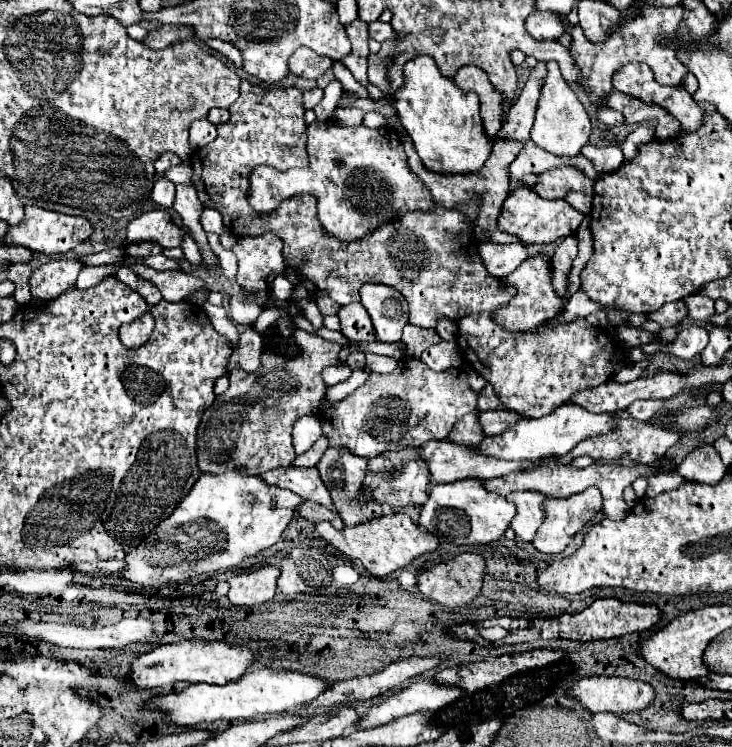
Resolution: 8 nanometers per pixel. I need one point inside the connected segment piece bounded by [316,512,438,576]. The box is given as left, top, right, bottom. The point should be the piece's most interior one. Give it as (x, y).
(391, 542)

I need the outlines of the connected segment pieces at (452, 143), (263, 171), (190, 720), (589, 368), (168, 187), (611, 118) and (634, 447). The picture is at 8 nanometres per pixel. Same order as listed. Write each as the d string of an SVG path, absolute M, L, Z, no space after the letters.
M418 56L404 64L404 84L392 96L402 126L410 134L422 162L442 174L472 174L482 168L492 152L492 138L486 136L480 120L480 102L474 92L460 90L452 78L438 72L430 56Z
M312 122L306 134L310 154L308 170L294 168L280 172L262 166L252 172L248 202L258 216L274 212L282 200L294 194L308 192L318 200L318 220L324 234L342 244L350 244L406 212L430 212L438 206L430 200L426 184L406 166L406 152L392 128L370 130L366 126L344 128L334 122Z
M260 666L246 672L240 680L224 686L190 684L180 692L170 692L150 700L148 708L166 710L170 714L170 720L180 726L196 726L216 720L252 720L274 716L280 712L292 712L300 704L316 700L326 688L330 688L330 684L330 680L310 676L302 670L274 670L270 666Z
M480 312L464 316L458 328L462 356L494 386L498 400L506 408L526 418L542 418L554 412L554 408L570 402L574 392L594 388L630 364L630 360L620 354L620 366L614 368L610 364L616 354L614 340L610 340L602 328L594 328L586 320L558 324L554 328L534 328L530 332L506 332L492 322L490 312Z
M158 178L152 190L152 200L164 208L172 208L174 196L176 196L176 186L166 178Z
M598 110L596 112L596 118L602 122L602 124L606 124L606 126L624 126L624 120L622 120L622 114L620 112L614 112L614 110Z
M626 410L618 412L618 418L622 420L618 430L614 430L610 434L600 434L600 436L594 436L594 438L586 438L570 454L552 456L552 460L562 460L562 464L570 464L574 458L586 454L586 456L592 456L594 460L618 460L622 456L628 456L634 462L644 462L644 464L652 462L654 464L656 460L660 460L666 454L666 450L670 446L674 446L682 438L676 432L670 432L670 430L664 430L664 428L656 428L656 426L648 426L646 422L638 422Z

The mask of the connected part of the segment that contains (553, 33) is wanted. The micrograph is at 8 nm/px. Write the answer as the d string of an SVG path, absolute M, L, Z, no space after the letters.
M534 12L526 18L526 30L536 40L556 40L566 32L566 24L562 24L554 12Z

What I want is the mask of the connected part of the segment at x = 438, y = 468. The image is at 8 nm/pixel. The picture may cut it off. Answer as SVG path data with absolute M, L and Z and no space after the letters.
M430 440L426 444L422 444L420 454L428 460L430 466L430 478L432 482L454 482L454 480L462 480L462 478L498 478L510 472L522 472L522 468L530 468L530 464L540 464L542 460L494 460L492 456L482 456L482 452L478 452L478 446L474 448L458 448L458 444L450 444L450 440Z

